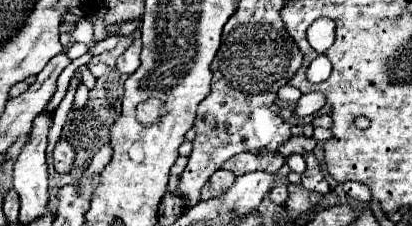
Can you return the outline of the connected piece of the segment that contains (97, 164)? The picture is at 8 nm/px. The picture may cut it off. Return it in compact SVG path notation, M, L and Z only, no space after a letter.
M105 143L105 145L97 151L97 155L93 157L93 161L91 161L89 169L85 171L85 175L83 175L81 179L77 179L75 183L81 183L83 179L89 179L89 177L93 177L93 175L99 175L99 173L101 173L101 169L109 163L109 159L111 159L111 145L109 145L109 143Z

